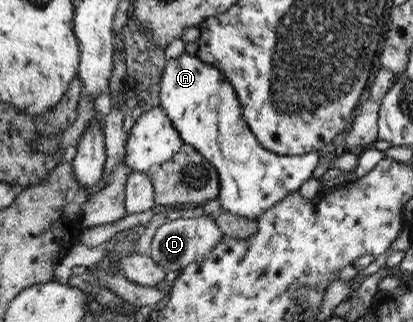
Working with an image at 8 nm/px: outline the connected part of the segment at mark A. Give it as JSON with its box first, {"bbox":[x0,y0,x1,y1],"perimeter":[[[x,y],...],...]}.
{"bbox":[160,52,319,220],"perimeter":[[[186,52],[179,58],[167,60],[160,82],[160,106],[163,107],[172,123],[179,130],[184,143],[191,145],[205,157],[205,160],[215,165],[220,176],[220,201],[221,209],[233,215],[248,217],[253,220],[260,217],[267,210],[280,203],[289,194],[297,193],[307,179],[312,177],[315,167],[319,164],[319,153],[312,152],[301,156],[276,155],[268,151],[256,138],[256,134],[248,126],[243,116],[237,91],[233,88],[232,81],[224,72],[212,63],[205,64],[201,57],[189,55]]]}

